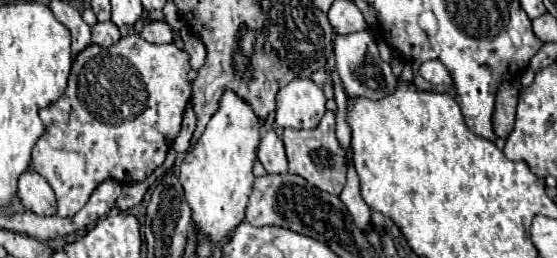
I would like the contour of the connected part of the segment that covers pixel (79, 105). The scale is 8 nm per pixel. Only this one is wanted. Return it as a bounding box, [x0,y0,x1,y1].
[30,34,192,216]

